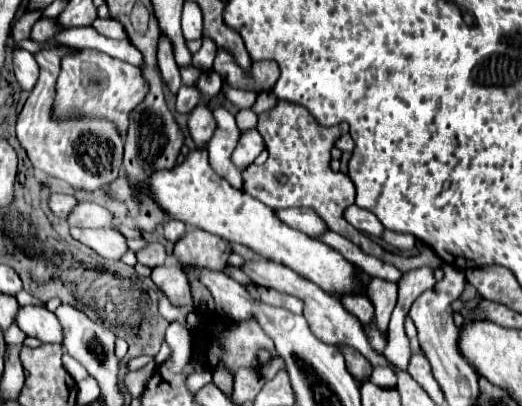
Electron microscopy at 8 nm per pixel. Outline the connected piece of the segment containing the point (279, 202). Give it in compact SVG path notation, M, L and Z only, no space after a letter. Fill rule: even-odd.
M280 100L276 108L260 114L258 118L260 118L258 132L262 134L270 156L262 166L248 166L242 172L244 192L248 192L250 196L258 198L260 202L272 206L274 210L292 208L292 206L306 206L306 208L316 210L324 218L328 228L342 234L356 246L364 246L366 254L372 254L378 260L388 262L402 272L408 272L408 270L424 266L424 264L428 264L434 269L441 266L442 261L433 250L422 250L418 256L400 256L400 254L386 252L380 244L376 244L366 234L358 232L352 224L348 224L344 220L344 208L354 204L356 188L354 188L354 182L346 174L332 172L330 150L334 148L336 140L348 132L346 122L330 126L330 128L322 126L316 122L316 118L304 106L284 102L284 100Z

